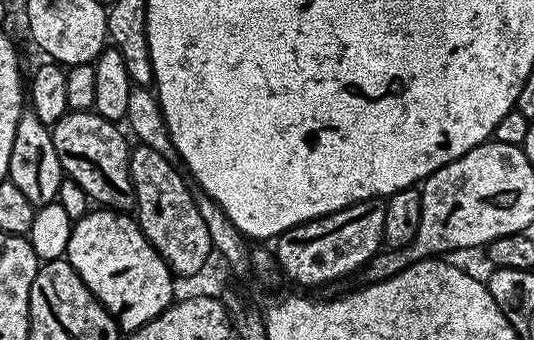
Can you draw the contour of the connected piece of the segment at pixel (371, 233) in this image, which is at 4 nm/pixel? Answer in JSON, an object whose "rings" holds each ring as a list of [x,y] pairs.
{"rings":[[[382,200],[358,201],[341,211],[280,233],[273,245],[275,260],[282,276],[299,285],[323,285],[326,281],[335,281],[361,268],[381,249],[384,223],[385,204]]]}

